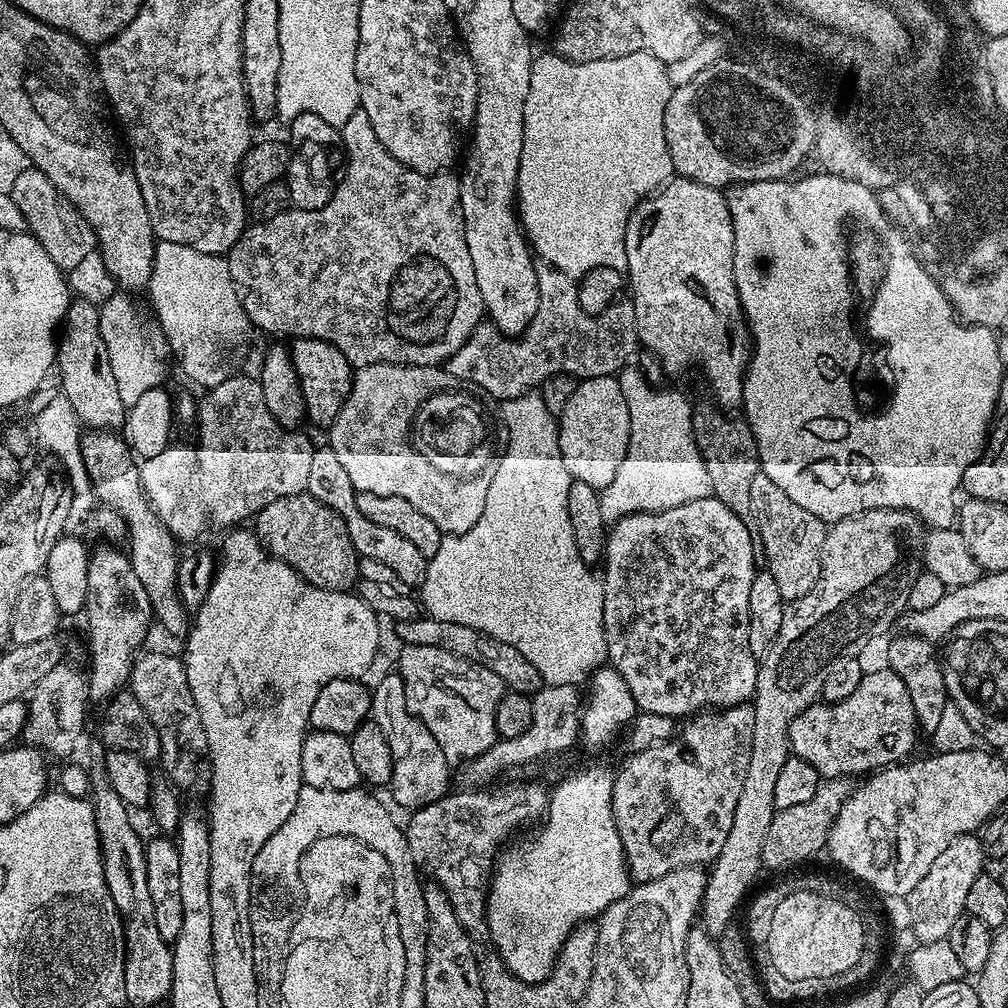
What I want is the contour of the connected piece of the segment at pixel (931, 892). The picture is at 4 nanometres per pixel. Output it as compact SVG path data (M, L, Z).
M969 834L954 838L938 858L934 858L934 866L926 870L926 878L914 886L914 890L908 895L911 917L913 924L911 935L916 935L920 944L947 940L950 934L950 926L958 922L960 916L965 915L964 903L966 893L970 890L970 885L974 878L978 878L984 871L986 857L984 847L979 835Z

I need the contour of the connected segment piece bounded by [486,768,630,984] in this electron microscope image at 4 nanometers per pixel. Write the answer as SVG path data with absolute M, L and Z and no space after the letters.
M588 768L585 772L576 772L573 776L568 776L555 789L551 789L548 797L548 810L539 825L540 833L533 840L524 840L521 844L515 842L509 843L507 847L499 853L498 859L494 865L493 878L490 882L488 898L486 901L486 929L488 936L492 939L495 955L499 956L500 961L508 968L512 975L517 976L522 982L527 984L540 984L548 976L552 975L552 967L556 965L556 958L560 954L560 947L566 942L568 935L576 929L576 925L591 921L599 917L601 912L614 902L618 902L630 887L630 877L628 875L628 865L624 858L624 847L622 838L616 829L614 814L612 813L612 781L613 773L603 772L600 768Z

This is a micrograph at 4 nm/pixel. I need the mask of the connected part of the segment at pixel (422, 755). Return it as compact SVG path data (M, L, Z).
M392 670L389 676L382 677L374 684L370 720L378 726L378 730L382 730L382 734L386 734L386 742L390 745L390 754L394 762L390 791L402 807L415 810L449 795L450 766L446 762L446 754L442 754L438 738L434 738L434 734L430 734L424 723L408 709L406 686L399 671Z

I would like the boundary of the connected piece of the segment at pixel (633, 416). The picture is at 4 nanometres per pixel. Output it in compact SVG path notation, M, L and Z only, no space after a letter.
M625 366L618 373L622 398L626 398L626 410L630 410L630 442L614 482L600 492L600 509L608 522L635 512L658 512L712 496L710 474L706 474L692 437L693 405L680 392L652 388L653 381L644 375L643 367L632 367Z

